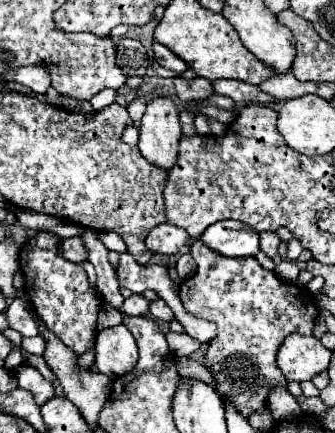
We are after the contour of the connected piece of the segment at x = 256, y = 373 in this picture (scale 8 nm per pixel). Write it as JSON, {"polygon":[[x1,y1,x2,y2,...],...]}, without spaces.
{"polygon":[[200,239,190,247,190,255,198,263,198,269,192,277,184,279,180,283,178,295,188,313,192,313,198,319,212,321,218,327,218,335,206,345,204,353,204,367,214,377,214,391,242,415,250,417,256,411,270,411,268,409,268,397,272,389,282,387,288,389,288,379,282,375,282,371,276,365,276,353,282,345,282,341,292,335,312,335,314,321,318,317,316,299,304,291,304,287,298,287,294,283,282,281,274,275,274,271,264,269,254,257,224,257,212,249,208,249]]}

